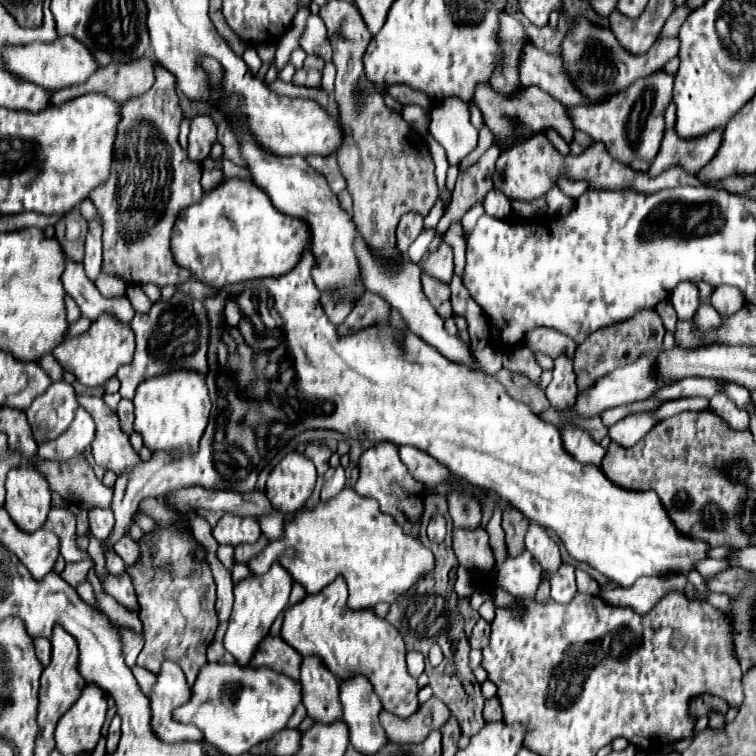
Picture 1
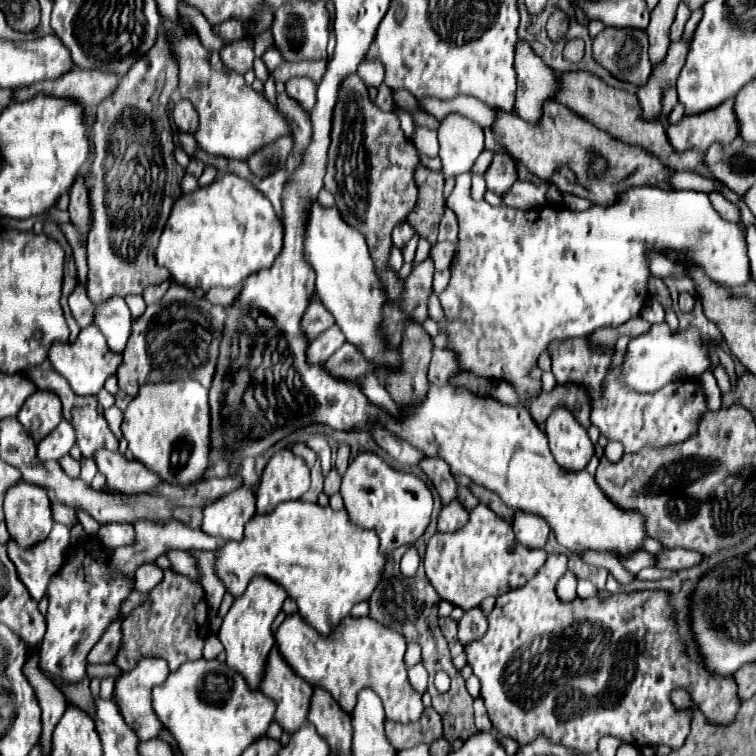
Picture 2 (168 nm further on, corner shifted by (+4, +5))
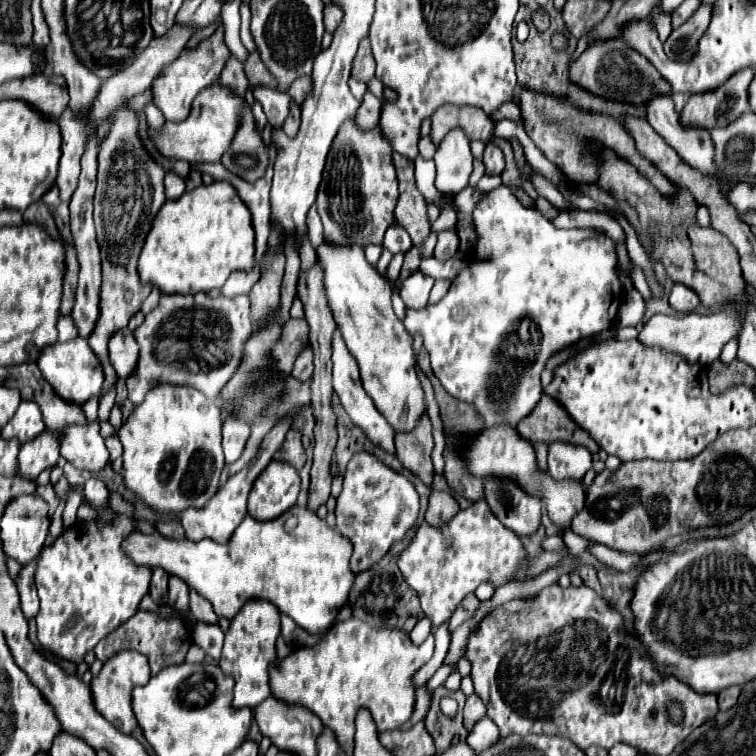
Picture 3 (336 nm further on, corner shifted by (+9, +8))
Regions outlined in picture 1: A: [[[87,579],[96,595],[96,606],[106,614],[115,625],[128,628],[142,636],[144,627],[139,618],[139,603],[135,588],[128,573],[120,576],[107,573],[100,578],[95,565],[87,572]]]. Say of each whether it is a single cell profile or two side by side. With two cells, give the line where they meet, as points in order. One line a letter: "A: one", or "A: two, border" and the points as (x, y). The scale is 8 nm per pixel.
A: two, border (102, 578), (100, 585), (109, 595), (128, 609), (134, 609), (138, 612)

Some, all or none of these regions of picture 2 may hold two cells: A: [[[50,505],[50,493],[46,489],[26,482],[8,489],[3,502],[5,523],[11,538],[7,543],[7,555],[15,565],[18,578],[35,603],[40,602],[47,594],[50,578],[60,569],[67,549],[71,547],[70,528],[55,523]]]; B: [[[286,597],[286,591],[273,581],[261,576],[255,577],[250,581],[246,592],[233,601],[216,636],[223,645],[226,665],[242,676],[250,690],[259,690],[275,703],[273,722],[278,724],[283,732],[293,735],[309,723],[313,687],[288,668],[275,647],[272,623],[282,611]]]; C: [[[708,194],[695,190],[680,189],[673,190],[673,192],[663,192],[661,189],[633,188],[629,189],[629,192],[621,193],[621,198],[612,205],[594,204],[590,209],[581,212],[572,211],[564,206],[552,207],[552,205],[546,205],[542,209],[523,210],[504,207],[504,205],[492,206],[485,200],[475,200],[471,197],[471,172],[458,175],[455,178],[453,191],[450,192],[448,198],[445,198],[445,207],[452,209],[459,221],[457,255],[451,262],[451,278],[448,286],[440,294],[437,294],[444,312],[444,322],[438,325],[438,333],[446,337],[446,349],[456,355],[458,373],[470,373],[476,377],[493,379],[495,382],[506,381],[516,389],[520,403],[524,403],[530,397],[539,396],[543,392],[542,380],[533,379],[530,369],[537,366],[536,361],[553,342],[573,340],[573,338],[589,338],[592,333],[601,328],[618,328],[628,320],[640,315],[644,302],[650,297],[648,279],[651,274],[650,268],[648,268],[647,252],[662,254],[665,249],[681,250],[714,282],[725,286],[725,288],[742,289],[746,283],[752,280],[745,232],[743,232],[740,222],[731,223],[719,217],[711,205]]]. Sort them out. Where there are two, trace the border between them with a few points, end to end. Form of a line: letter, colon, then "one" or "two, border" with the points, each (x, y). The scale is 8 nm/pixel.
A: two, border (55, 523), (45, 539), (27, 550), (11, 540)
B: two, border (274, 645), (268, 653), (268, 660), (259, 690)
C: one

